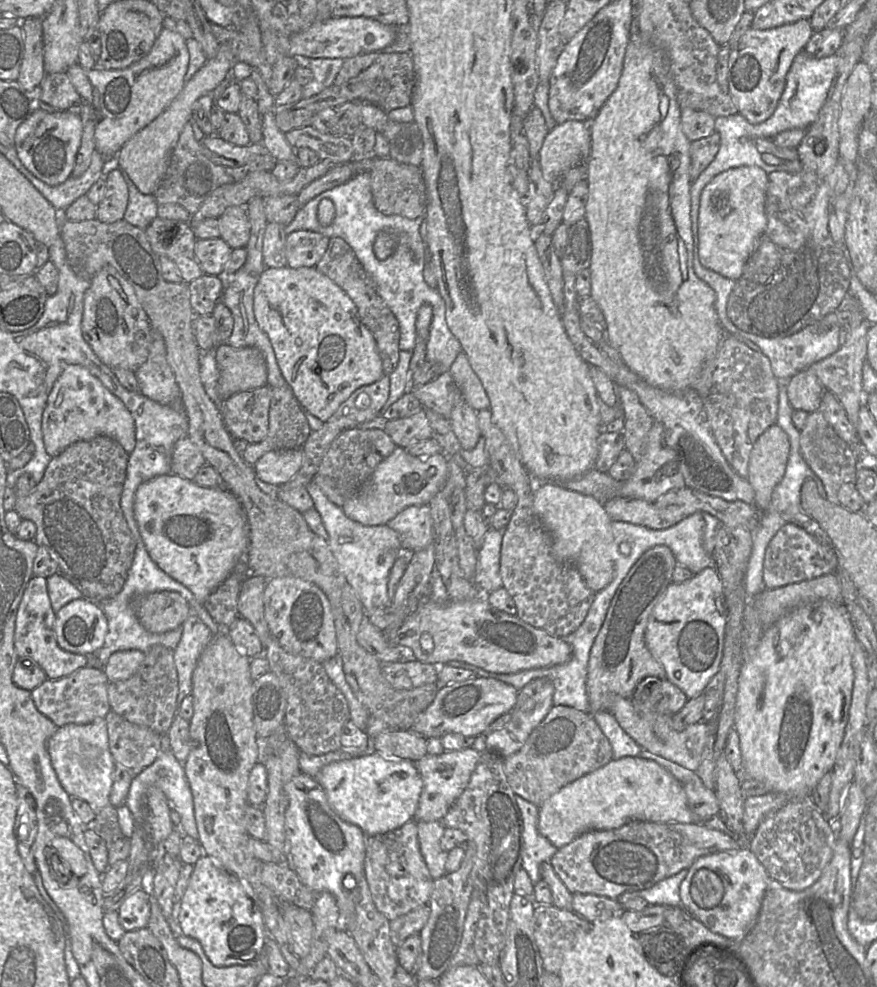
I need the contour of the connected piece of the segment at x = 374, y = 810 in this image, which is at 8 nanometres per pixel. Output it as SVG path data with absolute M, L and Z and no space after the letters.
M375 752L332 762L324 766L314 779L322 786L331 808L346 822L358 826L366 836L385 834L415 819L423 782L410 760L385 757Z

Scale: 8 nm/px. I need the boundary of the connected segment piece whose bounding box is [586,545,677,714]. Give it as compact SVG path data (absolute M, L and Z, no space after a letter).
M654 546L641 555L617 588L590 651L586 678L589 713L606 711L610 695L631 698L637 684L647 676L667 679L663 666L647 649L644 635L651 611L673 582L676 565L667 546Z

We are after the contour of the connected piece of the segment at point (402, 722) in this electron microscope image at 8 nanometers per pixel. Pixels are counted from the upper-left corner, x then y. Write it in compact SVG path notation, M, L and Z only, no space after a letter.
M63 218L60 225L60 236L64 243L67 261L77 276L85 280L91 280L105 266L114 267L133 287L140 305L149 318L151 327L163 337L167 362L180 390L183 410L188 419L187 438L200 450L207 465L212 466L217 471L221 478L222 486L238 498L245 510L249 525L249 577L256 575L271 579L291 576L301 578L318 586L327 596L331 606L339 648L338 653L342 658L346 681L354 695L369 714L382 719L397 729L411 729L419 715L433 702L440 688L440 683L428 683L411 689L395 689L386 681L381 671L382 663L374 655L367 652L356 639L361 621L365 615L365 609L356 592L341 572L327 541L316 535L309 528L300 512L278 499L276 495L265 494L257 486L253 466L247 464L241 457L241 453L234 449L233 438L224 426L219 407L209 399L202 386L200 379L200 349L198 345L196 347L192 336L193 310L190 305L189 283L166 281L162 275L159 257L152 250L145 231L123 219L107 224L98 219L70 221Z

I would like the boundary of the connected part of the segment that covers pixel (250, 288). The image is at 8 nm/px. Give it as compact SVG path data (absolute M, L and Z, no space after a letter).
M240 268L237 272L229 275L224 280L225 286L219 301L230 310L233 317L233 330L224 344L233 348L255 347L260 349L263 352L267 363L267 385L271 388L287 388L289 386L277 365L272 345L266 334L260 329L254 317L253 296L254 288L258 280L259 277L248 274L244 268Z

